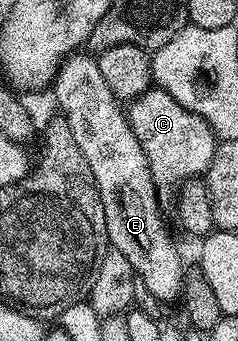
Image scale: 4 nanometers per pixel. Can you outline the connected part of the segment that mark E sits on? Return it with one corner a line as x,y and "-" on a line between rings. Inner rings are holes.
78,51
66,58
58,68
52,82
54,97
58,100
61,116
68,119
72,127
72,135
76,135
76,144
84,151
84,159
88,159
88,167
92,167
92,175
96,179
96,187
100,191
100,203
104,203
104,219
108,223
108,239
112,248
120,251
134,269
134,276
144,281
152,295
161,303
177,302
182,296
182,278
184,264
166,225
162,222
162,209
158,206
160,190
152,179
152,171
148,159
144,155
144,147
140,147
140,139
130,126
127,110
116,100
113,91
104,83
104,75
100,75
100,67
93,56
85,57
85,52

